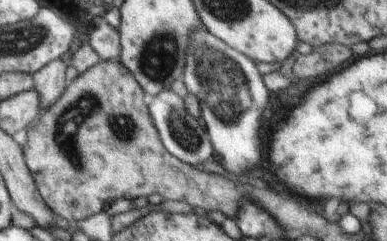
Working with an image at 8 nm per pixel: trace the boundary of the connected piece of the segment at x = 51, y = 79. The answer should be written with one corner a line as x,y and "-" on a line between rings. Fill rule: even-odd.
53,59
49,64
41,67
41,70
32,73
34,80
33,89
40,96
42,108
49,108
66,89
65,71
68,67
68,59

